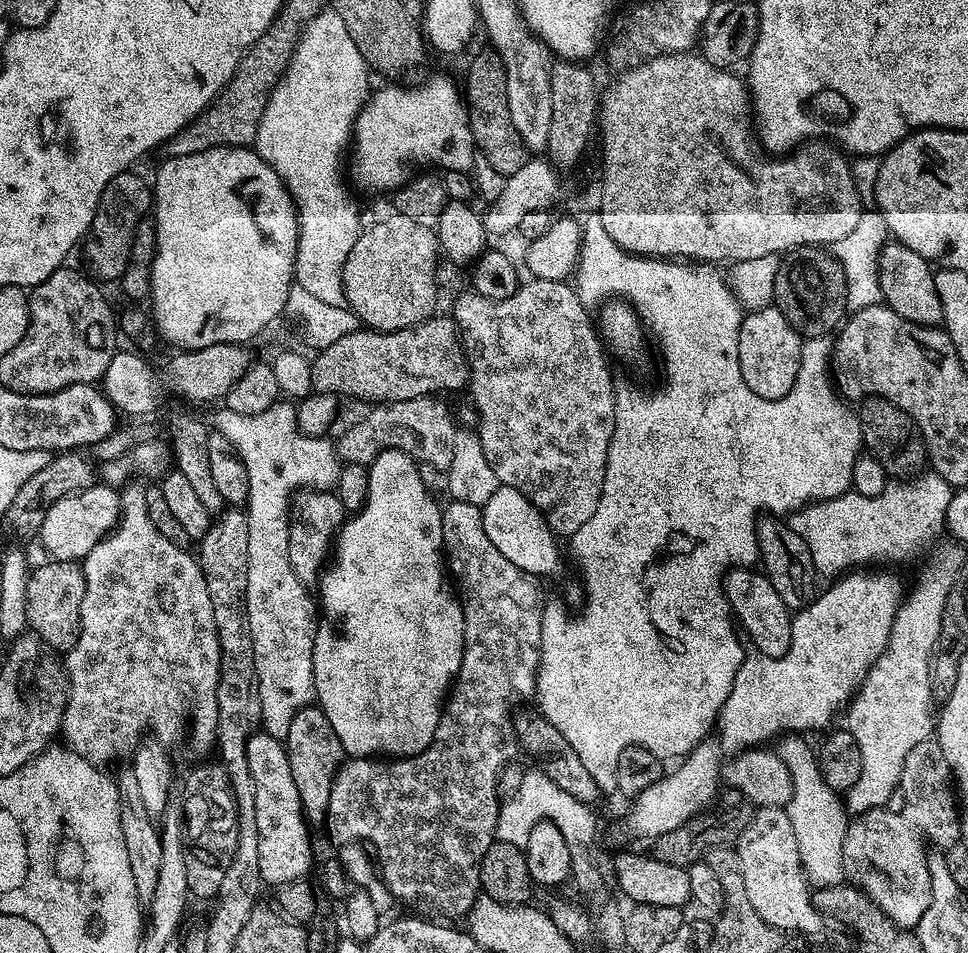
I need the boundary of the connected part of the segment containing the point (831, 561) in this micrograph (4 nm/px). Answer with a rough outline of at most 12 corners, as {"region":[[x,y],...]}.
{"region":[[935,474],[849,490],[787,517],[821,577],[923,549],[946,528]]}

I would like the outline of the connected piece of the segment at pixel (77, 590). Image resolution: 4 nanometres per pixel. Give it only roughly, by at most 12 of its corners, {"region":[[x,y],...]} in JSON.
{"region":[[49,559],[31,569],[31,635],[67,654],[80,633],[83,567]]}

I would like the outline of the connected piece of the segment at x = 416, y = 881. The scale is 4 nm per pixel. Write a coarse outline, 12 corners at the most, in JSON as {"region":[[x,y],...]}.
{"region":[[443,505],[464,653],[431,746],[348,758],[337,845],[397,901],[467,917],[496,840],[537,577]]}

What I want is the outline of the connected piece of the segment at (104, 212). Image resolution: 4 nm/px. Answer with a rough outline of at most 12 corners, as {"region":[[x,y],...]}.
{"region":[[136,170],[100,196],[82,241],[87,271],[119,281],[154,192]]}

